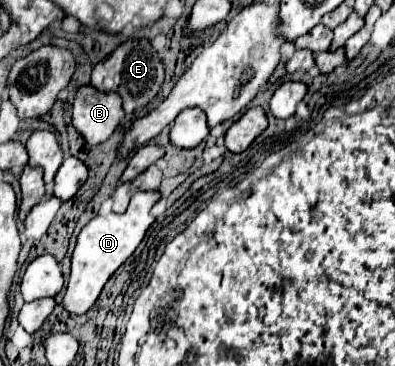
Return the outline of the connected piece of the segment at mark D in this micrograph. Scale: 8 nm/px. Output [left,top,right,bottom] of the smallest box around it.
[62,191,160,315]

